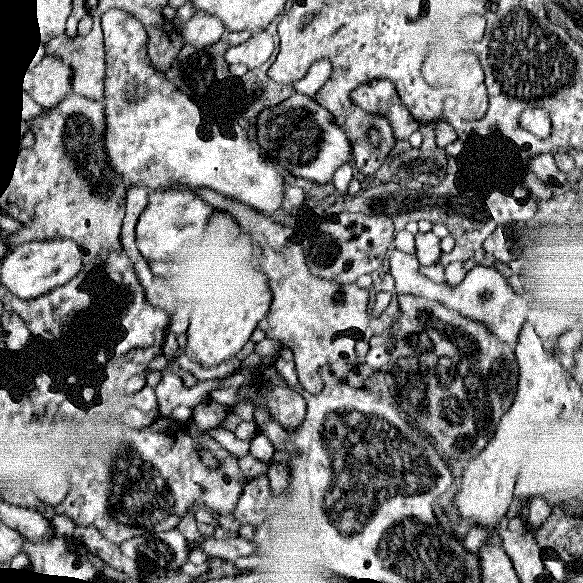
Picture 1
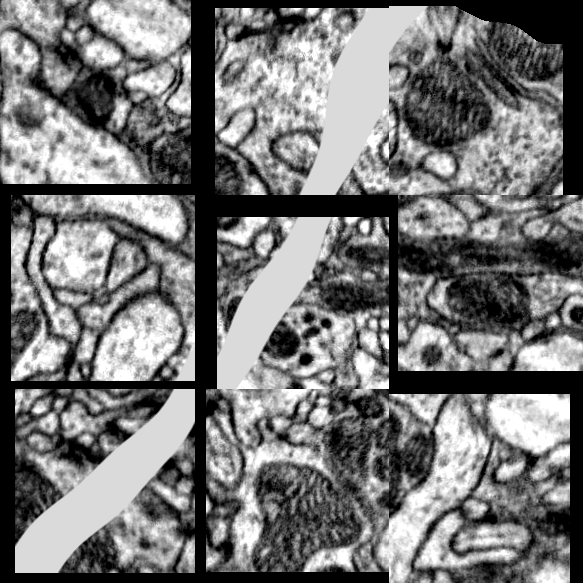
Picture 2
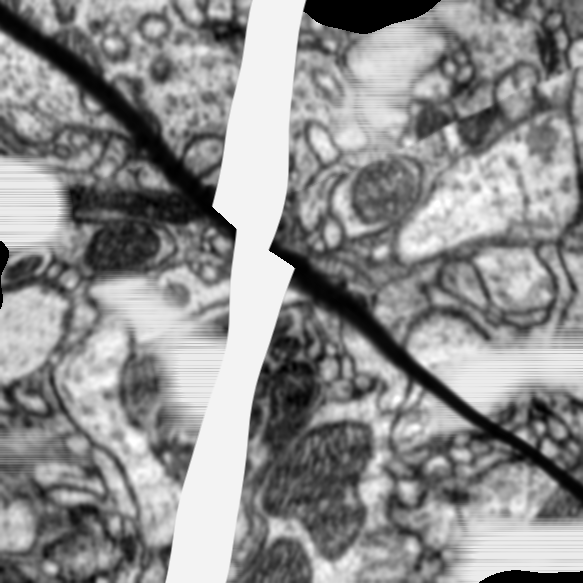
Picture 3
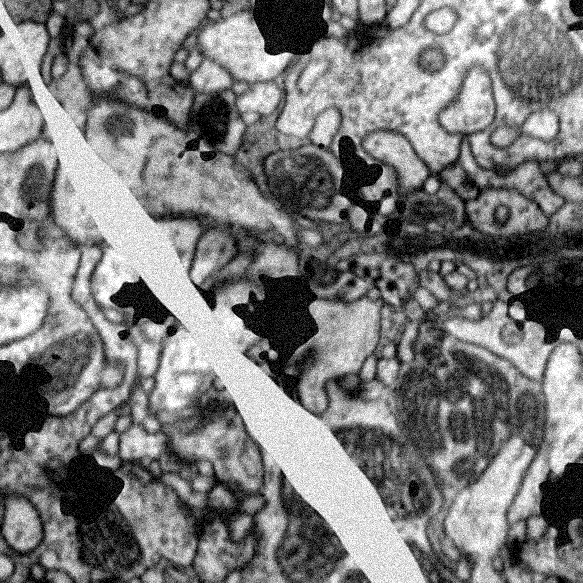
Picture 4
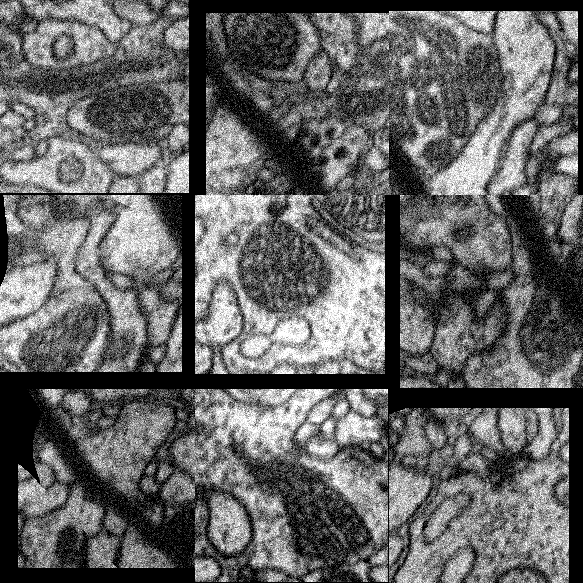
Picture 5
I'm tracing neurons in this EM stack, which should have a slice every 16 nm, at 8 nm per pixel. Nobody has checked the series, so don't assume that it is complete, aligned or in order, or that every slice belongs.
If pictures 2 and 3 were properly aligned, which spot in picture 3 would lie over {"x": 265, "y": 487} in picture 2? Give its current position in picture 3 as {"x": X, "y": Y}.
{"x": 363, "y": 448}

